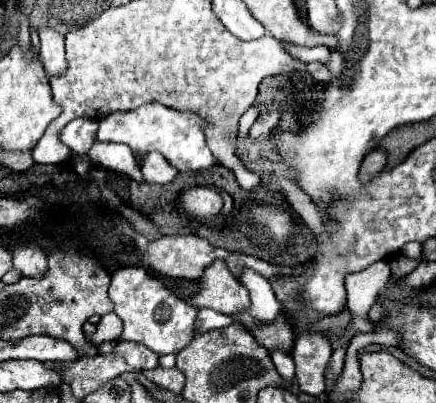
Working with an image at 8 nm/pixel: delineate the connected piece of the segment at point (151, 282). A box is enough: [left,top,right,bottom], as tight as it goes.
[108,268,198,354]

